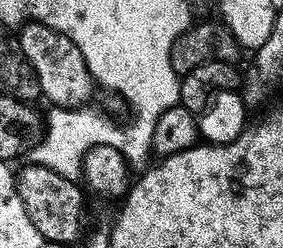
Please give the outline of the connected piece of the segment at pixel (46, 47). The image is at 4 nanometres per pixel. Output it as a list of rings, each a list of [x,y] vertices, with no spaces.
[[[30,23],[22,25],[18,29],[17,39],[29,66],[33,66],[33,74],[39,83],[42,99],[44,101],[47,99],[51,106],[55,108],[82,108],[88,103],[88,96],[97,92],[95,80],[89,74],[89,66],[85,66],[85,58],[81,58],[81,50],[77,50],[77,46],[73,46],[73,42],[69,42],[69,38],[65,38],[65,34],[44,24]]]

